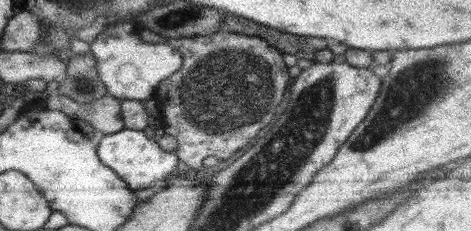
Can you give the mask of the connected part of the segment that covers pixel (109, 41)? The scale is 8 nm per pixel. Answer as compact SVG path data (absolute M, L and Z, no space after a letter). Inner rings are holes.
M120 21L109 24L90 43L91 53L96 58L99 80L105 84L109 95L117 99L146 101L154 97L159 83L182 65L183 57L167 43L149 43L139 38L136 22Z

